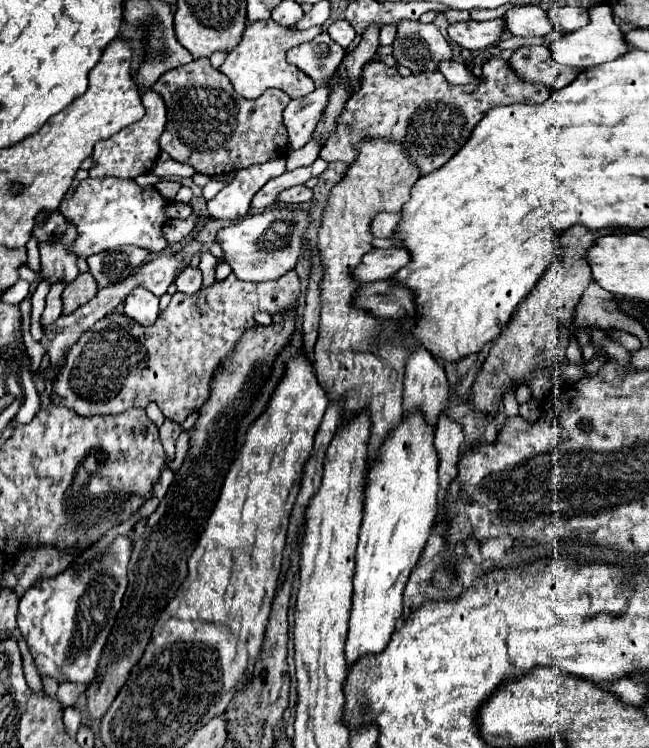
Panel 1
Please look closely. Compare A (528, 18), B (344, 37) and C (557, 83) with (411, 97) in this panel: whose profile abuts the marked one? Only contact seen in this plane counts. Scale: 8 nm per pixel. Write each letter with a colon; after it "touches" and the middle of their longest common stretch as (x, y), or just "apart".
A: apart
B: apart
C: touches (526, 82)

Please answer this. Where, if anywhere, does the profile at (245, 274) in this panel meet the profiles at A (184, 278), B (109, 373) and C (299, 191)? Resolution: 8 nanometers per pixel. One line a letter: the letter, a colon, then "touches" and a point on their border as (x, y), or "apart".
A: apart
B: touches (260, 281)
C: touches (290, 204)

